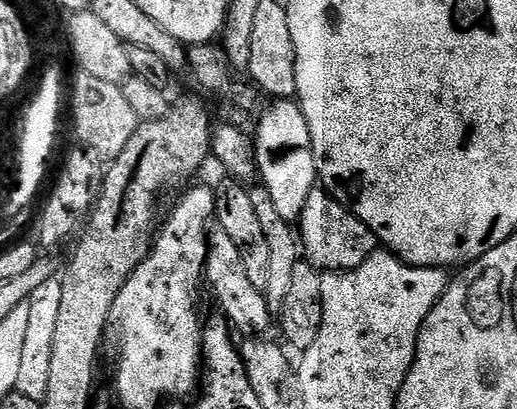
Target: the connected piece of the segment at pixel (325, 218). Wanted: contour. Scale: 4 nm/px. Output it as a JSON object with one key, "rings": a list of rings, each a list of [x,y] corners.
{"rings":[[[315,185],[304,201],[304,209],[296,224],[300,236],[300,247],[304,252],[305,262],[317,267],[319,272],[351,271],[356,269],[374,251],[379,250],[378,238],[350,212],[340,205],[321,186]]]}

